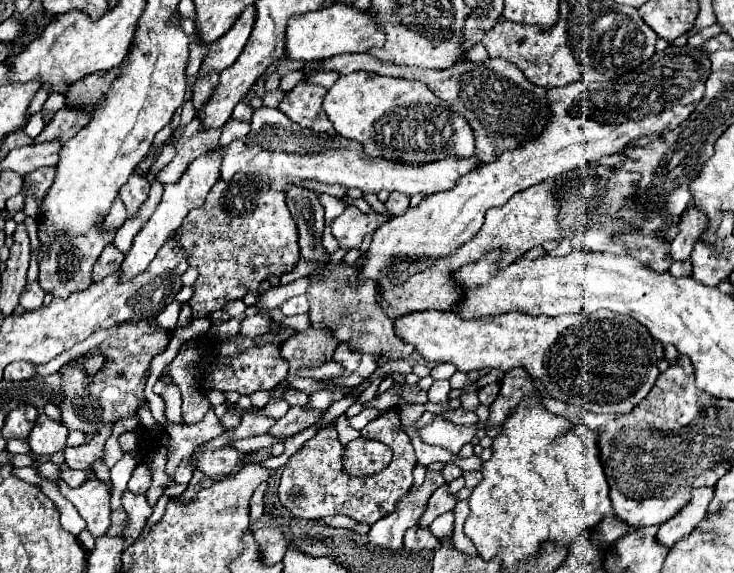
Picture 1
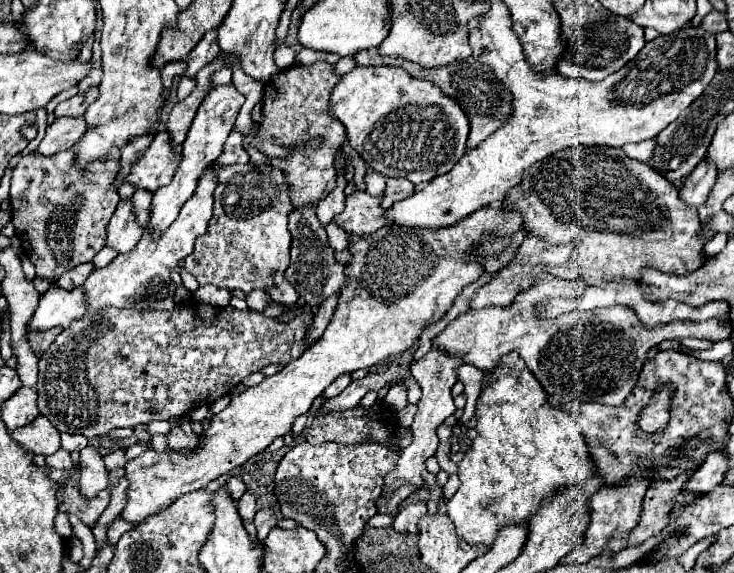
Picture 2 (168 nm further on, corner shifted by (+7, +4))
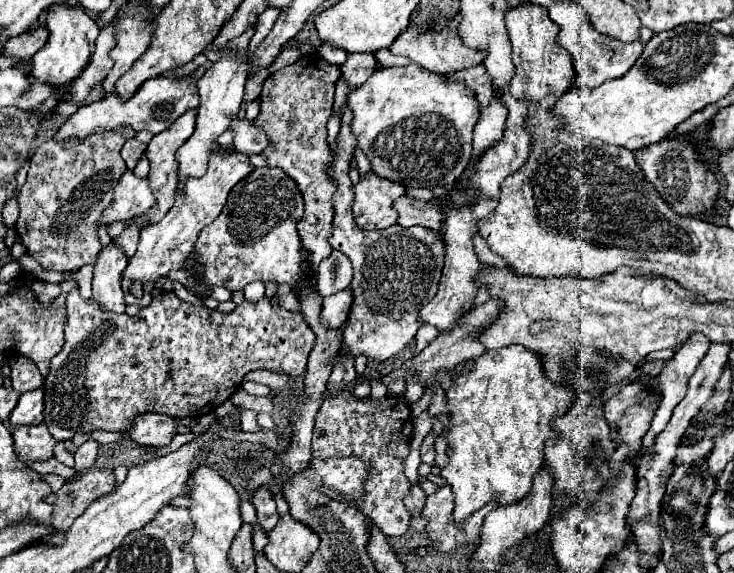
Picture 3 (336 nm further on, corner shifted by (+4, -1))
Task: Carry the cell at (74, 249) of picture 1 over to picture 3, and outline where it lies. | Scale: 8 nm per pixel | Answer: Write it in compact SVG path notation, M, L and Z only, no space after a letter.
M118 128L92 134L84 140L48 140L34 152L28 178L18 196L20 216L14 228L28 254L32 254L44 270L66 272L84 264L96 264L96 256L102 248L96 222L112 204L114 188L127 170L121 150L134 134L132 128Z

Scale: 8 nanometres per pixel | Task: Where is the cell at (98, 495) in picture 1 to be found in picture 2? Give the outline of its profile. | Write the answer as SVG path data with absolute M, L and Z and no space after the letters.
M87 445L85 449L81 449L79 469L81 469L79 489L85 497L95 497L99 491L103 491L109 485L105 463L101 459L101 453L95 447Z

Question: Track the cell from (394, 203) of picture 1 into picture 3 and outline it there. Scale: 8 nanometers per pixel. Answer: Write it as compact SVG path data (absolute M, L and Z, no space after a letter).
M400 196L394 202L394 208L398 212L398 224L408 228L408 226L428 226L432 230L442 228L442 212L440 208L428 206L428 202L410 198L410 196Z

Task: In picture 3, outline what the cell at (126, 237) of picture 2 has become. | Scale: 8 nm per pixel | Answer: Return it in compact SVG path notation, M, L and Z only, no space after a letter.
M112 240L108 246L104 246L98 254L98 262L94 266L94 280L92 280L92 300L100 302L104 310L110 312L124 312L124 292L120 288L120 274L128 266L128 256L122 252L122 248Z

